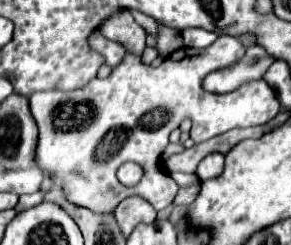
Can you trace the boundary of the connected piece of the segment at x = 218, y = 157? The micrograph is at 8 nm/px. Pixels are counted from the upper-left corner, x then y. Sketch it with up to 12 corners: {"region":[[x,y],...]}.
{"region":[[207,154],[197,166],[201,180],[223,172],[223,154]]}

